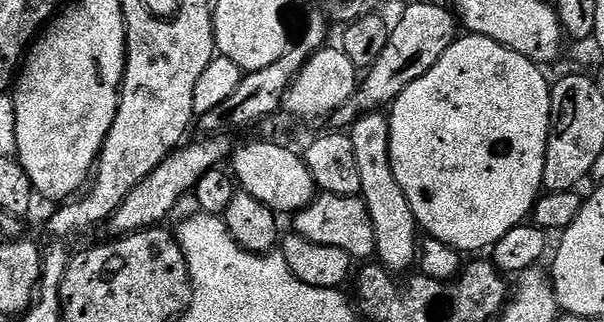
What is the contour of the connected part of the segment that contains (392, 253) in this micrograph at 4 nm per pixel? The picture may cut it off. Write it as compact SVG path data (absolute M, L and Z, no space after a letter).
M381 112L362 114L360 118L353 121L352 126L348 127L347 133L349 135L349 139L351 140L351 144L355 147L355 157L357 158L359 167L359 184L361 185L361 193L359 197L362 198L367 204L367 212L371 216L371 224L375 228L375 248L377 249L377 253L375 255L376 261L380 263L380 265L384 266L390 274L394 276L404 275L406 272L409 272L404 272L404 270L409 270L411 268L414 269L417 260L419 253L419 227L417 221L415 220L415 212L411 212L411 204L407 204L407 196L403 196L403 188L399 188L399 180L395 180L395 168L391 168L391 152L389 151L391 148L391 128L389 127L388 117Z

